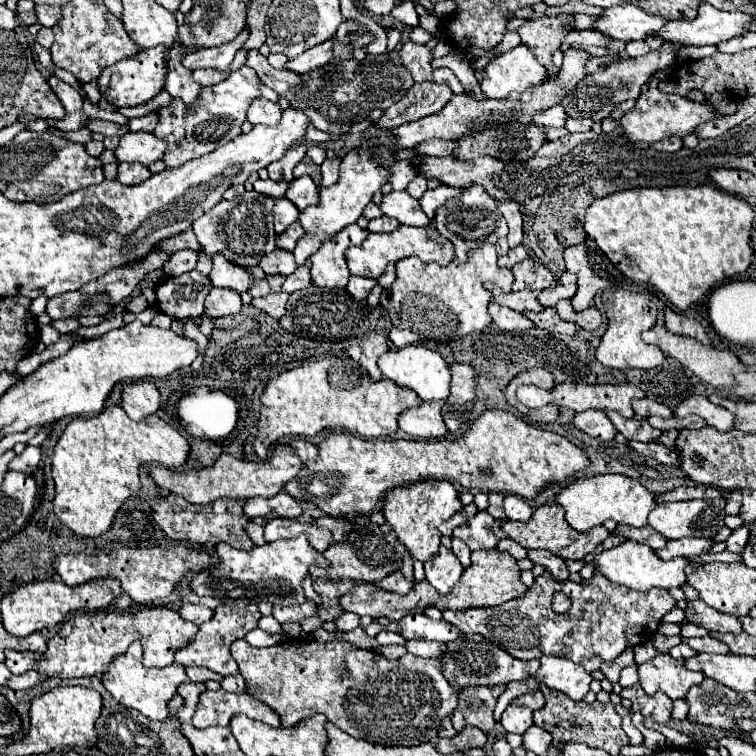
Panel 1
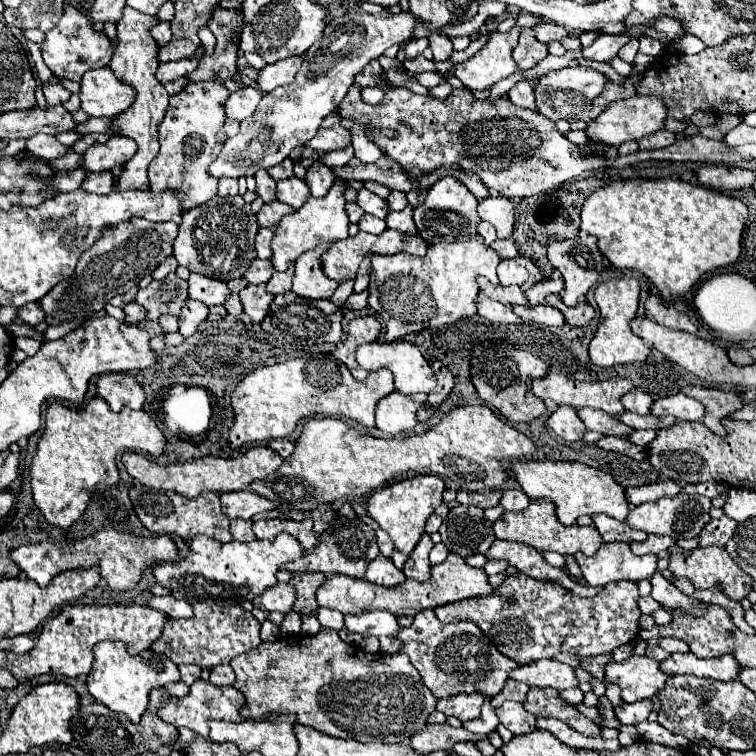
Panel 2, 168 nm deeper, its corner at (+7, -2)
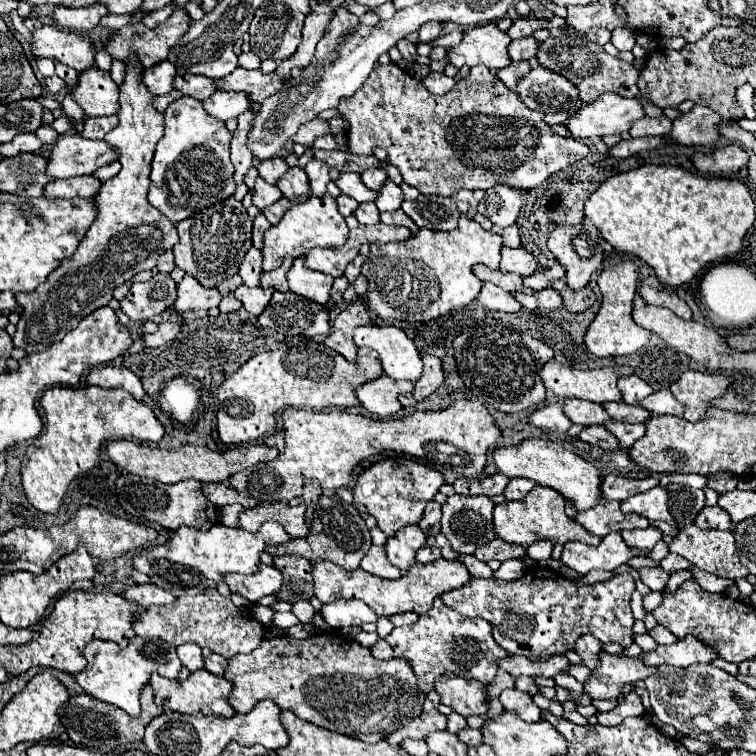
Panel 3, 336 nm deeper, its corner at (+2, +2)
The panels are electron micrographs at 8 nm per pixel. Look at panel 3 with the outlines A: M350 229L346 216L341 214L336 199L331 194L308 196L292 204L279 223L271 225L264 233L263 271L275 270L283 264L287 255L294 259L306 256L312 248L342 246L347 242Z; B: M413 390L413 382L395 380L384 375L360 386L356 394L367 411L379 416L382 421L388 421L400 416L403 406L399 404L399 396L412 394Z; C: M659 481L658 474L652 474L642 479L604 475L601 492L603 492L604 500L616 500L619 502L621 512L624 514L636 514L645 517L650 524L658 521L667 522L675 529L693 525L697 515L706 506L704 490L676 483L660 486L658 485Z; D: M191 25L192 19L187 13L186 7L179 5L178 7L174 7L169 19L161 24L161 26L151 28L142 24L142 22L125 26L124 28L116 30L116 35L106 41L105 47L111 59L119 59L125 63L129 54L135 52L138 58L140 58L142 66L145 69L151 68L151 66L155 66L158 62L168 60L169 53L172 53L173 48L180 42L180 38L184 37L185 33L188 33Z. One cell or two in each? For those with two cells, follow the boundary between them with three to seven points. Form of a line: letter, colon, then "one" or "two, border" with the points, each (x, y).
A: one
B: one
C: two, border (657, 485), (630, 495), (619, 502)
D: one

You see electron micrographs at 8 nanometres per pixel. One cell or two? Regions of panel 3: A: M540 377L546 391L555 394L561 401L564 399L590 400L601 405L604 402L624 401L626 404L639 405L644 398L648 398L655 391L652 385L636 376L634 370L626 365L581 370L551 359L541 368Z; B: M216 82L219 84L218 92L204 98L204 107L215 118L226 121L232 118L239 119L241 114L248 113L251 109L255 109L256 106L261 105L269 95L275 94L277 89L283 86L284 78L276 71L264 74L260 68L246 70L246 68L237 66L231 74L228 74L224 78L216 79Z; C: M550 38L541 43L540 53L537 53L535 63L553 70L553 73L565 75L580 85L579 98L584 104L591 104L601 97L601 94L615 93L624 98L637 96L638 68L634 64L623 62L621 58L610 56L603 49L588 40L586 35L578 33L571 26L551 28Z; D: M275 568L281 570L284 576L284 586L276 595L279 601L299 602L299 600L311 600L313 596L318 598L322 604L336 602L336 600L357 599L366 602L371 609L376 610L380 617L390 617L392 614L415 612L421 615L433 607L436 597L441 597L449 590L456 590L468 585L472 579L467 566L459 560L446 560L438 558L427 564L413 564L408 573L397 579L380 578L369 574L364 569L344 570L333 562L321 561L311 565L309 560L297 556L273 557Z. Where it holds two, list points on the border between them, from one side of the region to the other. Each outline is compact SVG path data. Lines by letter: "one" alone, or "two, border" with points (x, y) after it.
A: two, border (633, 374), (622, 374), (617, 379), (617, 387), (622, 400)
B: two, border (219, 89), (226, 88), (245, 92), (249, 95), (255, 107)
C: one
D: two, border (312, 565), (311, 577), (314, 595)

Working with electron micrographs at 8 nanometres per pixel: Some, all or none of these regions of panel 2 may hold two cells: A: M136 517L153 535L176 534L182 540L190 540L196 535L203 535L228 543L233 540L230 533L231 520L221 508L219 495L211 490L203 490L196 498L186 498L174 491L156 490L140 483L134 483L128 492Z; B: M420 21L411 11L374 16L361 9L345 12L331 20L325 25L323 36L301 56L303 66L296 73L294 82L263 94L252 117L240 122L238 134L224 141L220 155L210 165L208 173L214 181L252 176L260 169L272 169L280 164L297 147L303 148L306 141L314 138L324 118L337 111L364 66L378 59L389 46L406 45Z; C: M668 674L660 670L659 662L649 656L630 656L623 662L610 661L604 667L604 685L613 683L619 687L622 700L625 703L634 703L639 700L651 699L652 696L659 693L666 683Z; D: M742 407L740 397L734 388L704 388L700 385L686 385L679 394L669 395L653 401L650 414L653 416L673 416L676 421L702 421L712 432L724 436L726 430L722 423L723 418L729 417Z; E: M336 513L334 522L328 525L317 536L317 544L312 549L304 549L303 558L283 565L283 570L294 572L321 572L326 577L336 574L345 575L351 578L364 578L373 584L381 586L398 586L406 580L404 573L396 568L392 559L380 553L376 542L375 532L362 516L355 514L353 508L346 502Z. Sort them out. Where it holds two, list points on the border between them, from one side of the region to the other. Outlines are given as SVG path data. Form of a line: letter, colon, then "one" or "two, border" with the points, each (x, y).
A: one
B: one
C: one
D: two, border (679, 392), (693, 397), (704, 408), (701, 420)
E: two, border (381, 554), (376, 556), (366, 566), (363, 576)

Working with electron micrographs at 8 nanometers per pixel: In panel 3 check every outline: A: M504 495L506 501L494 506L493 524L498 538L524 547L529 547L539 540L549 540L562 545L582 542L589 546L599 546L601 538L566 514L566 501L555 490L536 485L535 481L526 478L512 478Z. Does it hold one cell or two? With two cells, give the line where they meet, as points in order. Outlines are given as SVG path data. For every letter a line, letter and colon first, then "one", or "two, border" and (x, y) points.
A: two, border (535, 484), (520, 500), (506, 501)

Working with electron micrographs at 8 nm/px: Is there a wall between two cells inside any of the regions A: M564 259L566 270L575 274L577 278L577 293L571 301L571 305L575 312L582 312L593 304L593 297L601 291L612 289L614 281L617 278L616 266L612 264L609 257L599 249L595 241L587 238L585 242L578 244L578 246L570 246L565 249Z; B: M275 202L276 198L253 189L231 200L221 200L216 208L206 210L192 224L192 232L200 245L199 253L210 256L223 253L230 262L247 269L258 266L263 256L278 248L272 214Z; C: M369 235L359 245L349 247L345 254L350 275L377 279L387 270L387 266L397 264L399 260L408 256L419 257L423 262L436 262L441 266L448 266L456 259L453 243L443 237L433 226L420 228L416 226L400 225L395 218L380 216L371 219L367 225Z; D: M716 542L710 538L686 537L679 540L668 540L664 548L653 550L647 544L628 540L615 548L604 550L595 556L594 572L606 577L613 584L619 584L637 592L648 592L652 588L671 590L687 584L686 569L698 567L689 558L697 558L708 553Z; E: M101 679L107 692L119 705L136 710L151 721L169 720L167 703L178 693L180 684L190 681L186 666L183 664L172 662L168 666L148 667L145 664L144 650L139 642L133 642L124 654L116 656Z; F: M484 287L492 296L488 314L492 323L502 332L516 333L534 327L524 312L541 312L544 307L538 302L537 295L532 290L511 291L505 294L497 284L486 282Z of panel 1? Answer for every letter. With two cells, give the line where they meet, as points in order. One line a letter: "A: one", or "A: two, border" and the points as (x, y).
A: one
B: one
C: two, border (400, 225), (389, 232), (369, 231)
D: two, border (656, 551), (655, 553), (663, 559), (677, 556), (688, 558)
E: one
F: two, border (491, 301), (507, 307), (523, 313)

